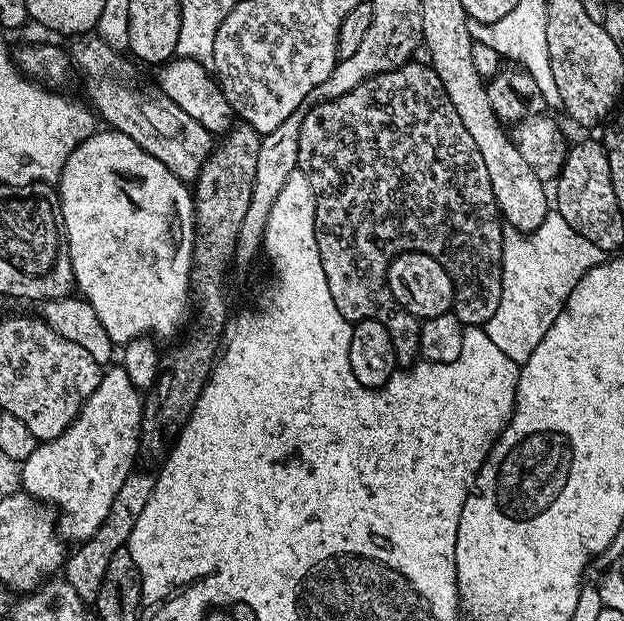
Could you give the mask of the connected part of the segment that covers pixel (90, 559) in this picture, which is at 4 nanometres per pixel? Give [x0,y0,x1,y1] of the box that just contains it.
[63,473,155,605]

